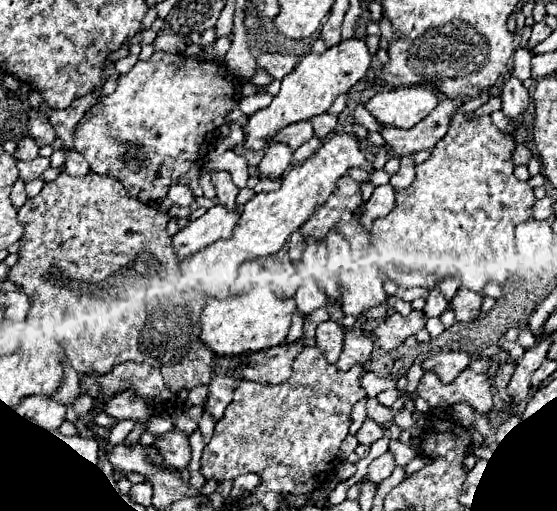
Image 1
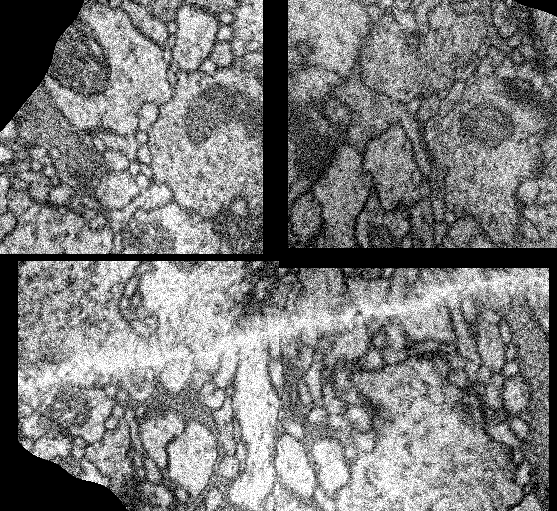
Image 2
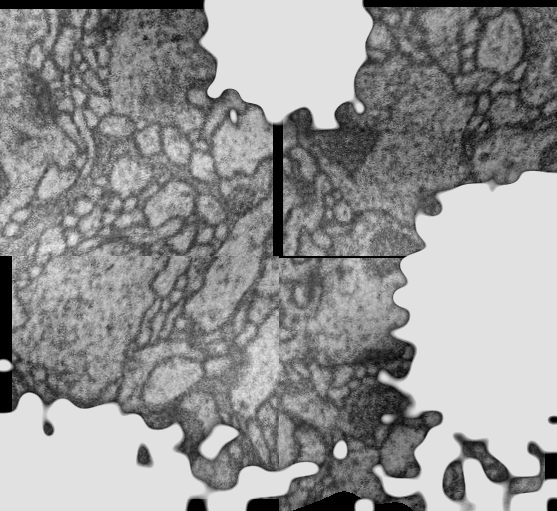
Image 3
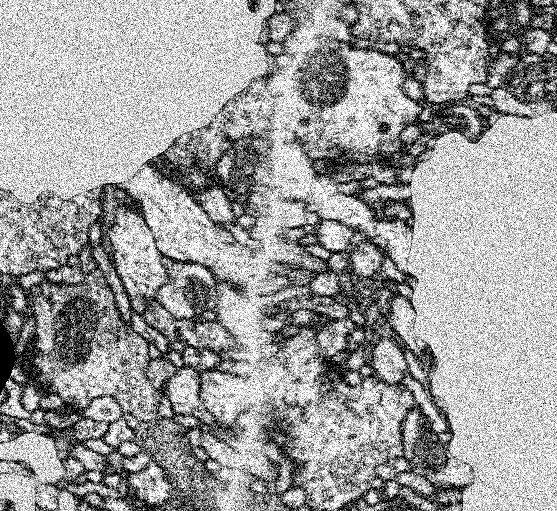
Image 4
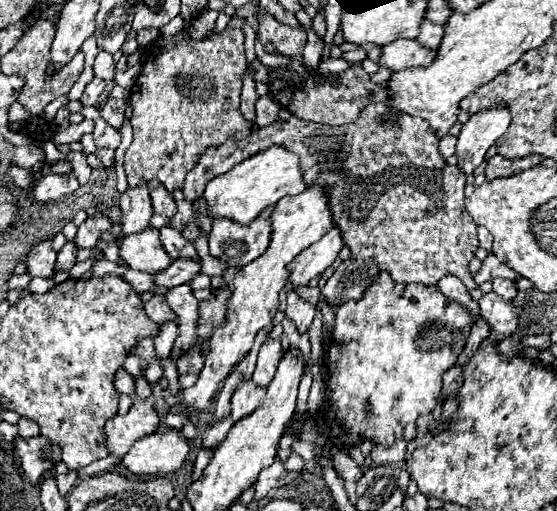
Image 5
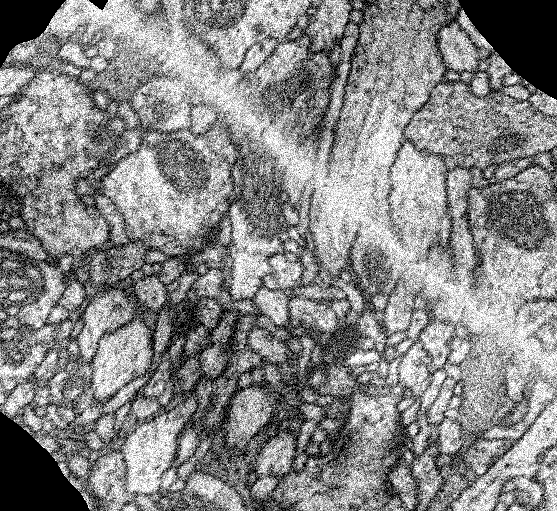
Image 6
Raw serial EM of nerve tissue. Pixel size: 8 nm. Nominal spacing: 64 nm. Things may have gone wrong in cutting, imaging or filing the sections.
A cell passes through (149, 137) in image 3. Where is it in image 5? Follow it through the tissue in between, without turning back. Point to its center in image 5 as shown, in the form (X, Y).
(135, 206)

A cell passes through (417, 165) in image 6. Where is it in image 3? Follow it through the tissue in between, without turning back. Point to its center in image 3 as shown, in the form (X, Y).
(262, 134)

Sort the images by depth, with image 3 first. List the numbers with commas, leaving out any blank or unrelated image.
3, 1, 5, 2, 4, 6

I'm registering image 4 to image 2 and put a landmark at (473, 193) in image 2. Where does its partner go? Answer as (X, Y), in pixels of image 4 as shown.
(126, 364)

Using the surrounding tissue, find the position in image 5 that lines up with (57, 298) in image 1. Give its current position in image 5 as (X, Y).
(419, 160)

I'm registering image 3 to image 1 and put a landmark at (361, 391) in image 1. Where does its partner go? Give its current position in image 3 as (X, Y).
(121, 116)

